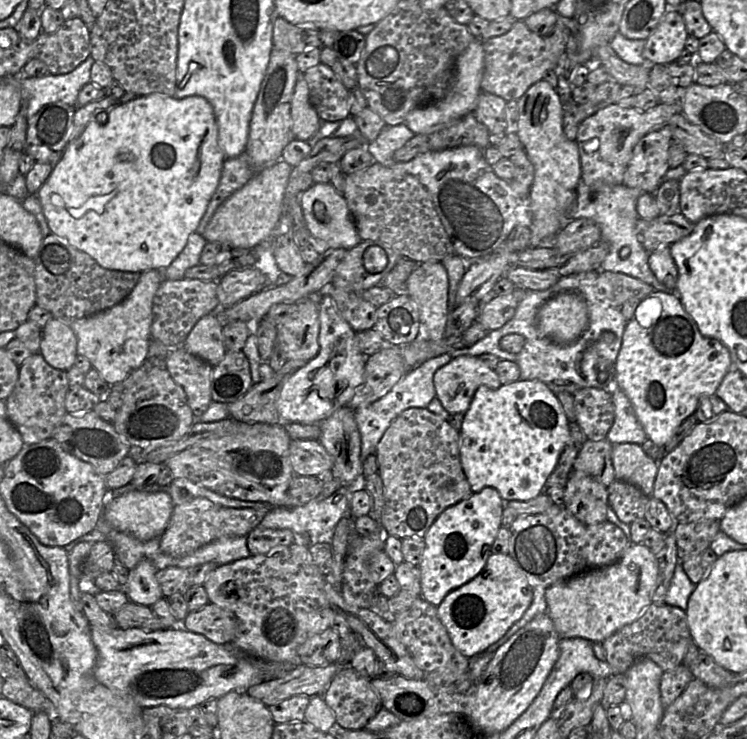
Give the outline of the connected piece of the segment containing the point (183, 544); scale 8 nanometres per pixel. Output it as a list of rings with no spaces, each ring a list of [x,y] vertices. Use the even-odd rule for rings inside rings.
[[[193,497],[173,507],[167,527],[160,535],[160,550],[174,557],[182,557],[219,538],[247,536],[271,509],[272,507],[228,508],[206,498]]]

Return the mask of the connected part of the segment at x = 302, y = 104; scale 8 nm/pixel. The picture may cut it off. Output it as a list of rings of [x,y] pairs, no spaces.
[[[300,76],[297,79],[291,100],[291,134],[293,139],[310,140],[319,130],[320,122],[309,100],[307,83]]]

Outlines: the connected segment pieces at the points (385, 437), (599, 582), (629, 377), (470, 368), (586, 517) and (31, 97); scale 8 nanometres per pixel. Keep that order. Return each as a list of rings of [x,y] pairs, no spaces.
[[[427,408],[401,412],[381,436],[374,454],[383,483],[381,525],[388,535],[423,538],[446,508],[473,494],[460,462],[459,431]]]
[[[642,543],[631,544],[614,563],[586,570],[547,587],[545,590],[547,614],[552,619],[560,638],[584,638],[593,643],[602,643],[625,625],[634,622],[652,603],[657,574],[655,554]]]
[[[654,290],[626,323],[614,381],[631,401],[648,439],[664,448],[681,422],[694,414],[700,399],[715,394],[730,365],[727,347],[699,332],[675,292]]]
[[[454,357],[440,367],[433,376],[435,397],[448,413],[465,414],[475,391],[480,385],[491,389],[501,383],[495,370],[490,369],[477,357]]]
[[[572,471],[564,491],[563,506],[585,525],[607,520],[608,490],[581,471]]]
[[[89,56],[76,69],[61,75],[47,74],[41,78],[18,76],[22,103],[26,105],[28,120],[43,106],[62,102],[77,107],[80,90],[91,82],[91,67],[95,60]]]

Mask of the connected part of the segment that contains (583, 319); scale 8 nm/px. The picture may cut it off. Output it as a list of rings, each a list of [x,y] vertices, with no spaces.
[[[572,291],[549,299],[537,313],[539,330],[560,344],[570,344],[577,340],[587,328],[588,322],[585,299]]]

